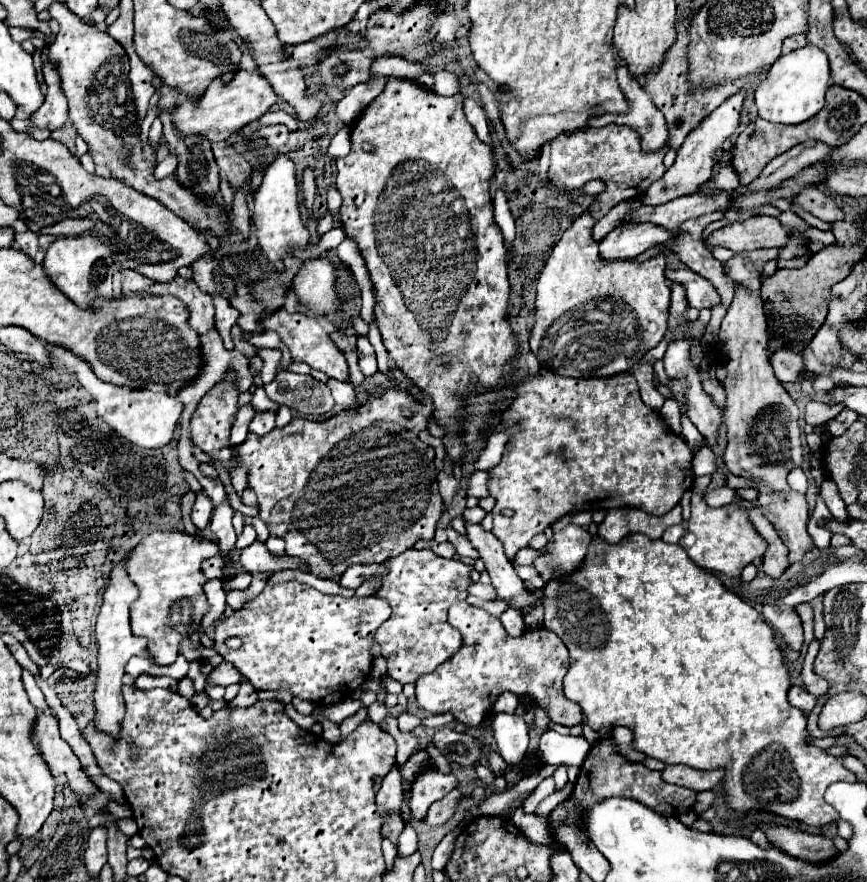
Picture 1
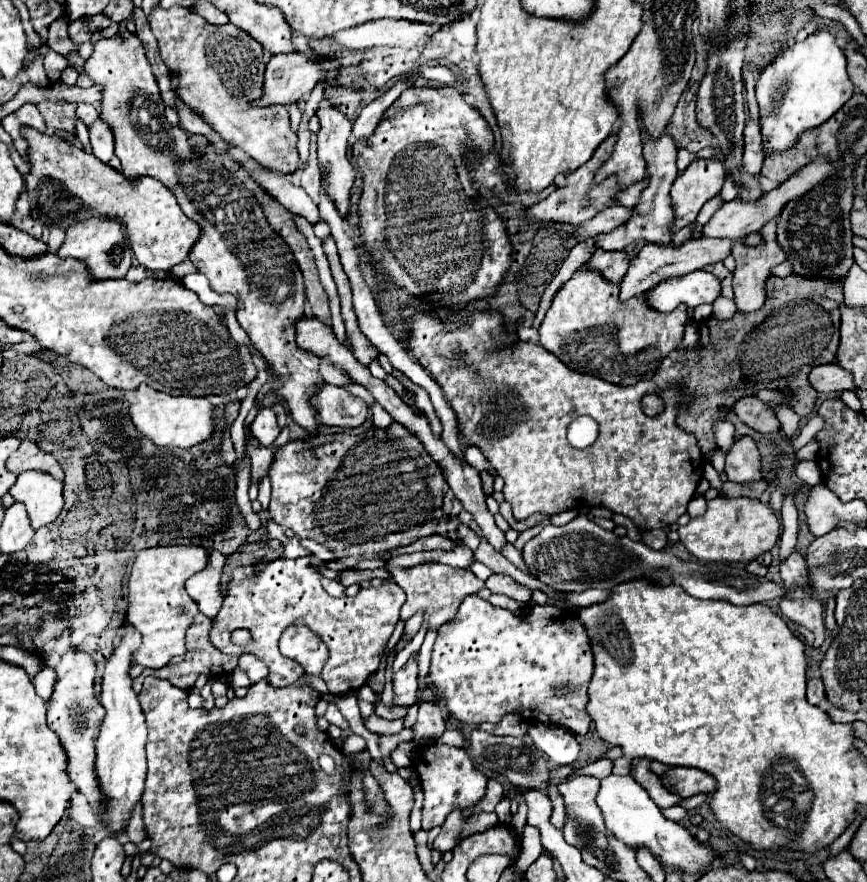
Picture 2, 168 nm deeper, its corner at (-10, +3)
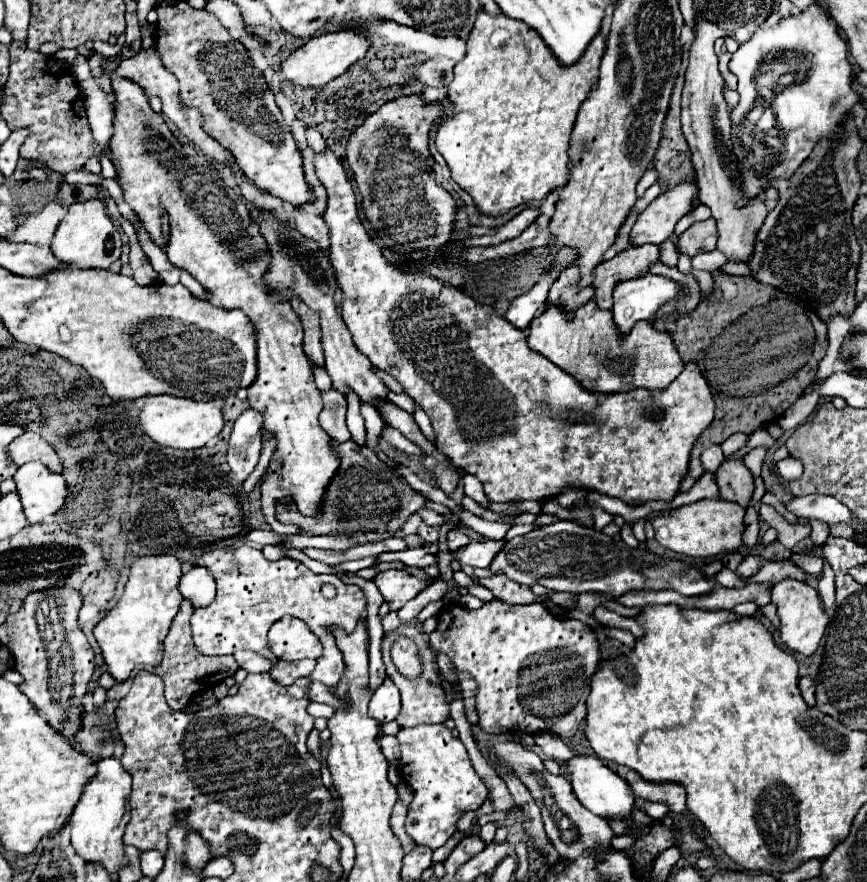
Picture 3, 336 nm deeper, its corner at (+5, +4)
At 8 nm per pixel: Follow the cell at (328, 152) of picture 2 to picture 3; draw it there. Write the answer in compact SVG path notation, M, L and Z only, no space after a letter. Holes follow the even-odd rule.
M326 150L326 154L316 154L316 174L320 178L320 182L326 186L328 192L328 208L324 214L324 220L330 228L330 242L332 242L332 250L330 250L330 260L338 278L338 284L342 288L342 318L354 338L354 344L358 346L358 350L362 350L362 354L366 354L370 358L370 362L384 370L386 374L390 374L392 378L396 378L404 392L408 396L412 396L412 400L416 400L416 404L428 414L432 426L434 426L434 434L436 434L436 448L440 452L444 452L444 456L448 456L452 460L452 464L456 468L464 468L468 474L474 474L482 484L484 484L484 492L492 502L510 502L514 498L520 500L552 500L556 498L556 494L560 494L562 488L566 486L584 486L588 490L596 490L600 494L612 496L612 498L620 498L626 504L632 504L636 500L648 502L648 500L672 500L672 496L678 492L678 486L682 482L682 478L688 472L688 460L690 460L690 450L696 442L696 438L700 436L700 432L714 420L714 400L710 394L710 386L706 384L704 376L700 374L700 368L696 364L686 364L686 368L676 376L676 380L660 392L648 392L644 388L640 390L632 390L632 392L622 392L622 394L590 394L586 392L572 376L568 376L566 372L562 372L558 366L554 366L552 362L548 362L542 354L532 352L528 348L526 336L522 330L516 330L516 326L512 326L506 318L498 316L494 312L492 306L484 306L474 302L470 296L466 296L464 292L460 292L458 288L454 288L448 282L442 282L430 274L424 272L410 272L406 268L396 266L394 262L386 260L382 256L380 246L376 246L372 242L372 238L368 236L360 216L358 216L358 208L356 208L356 196L352 192L352 186L346 178L346 172L340 164L340 160L334 156L332 150ZM564 410L584 410L588 412L598 424L590 422L582 422L582 424L570 424L570 422L558 422L552 414ZM662 412L662 420L654 422L654 414Z

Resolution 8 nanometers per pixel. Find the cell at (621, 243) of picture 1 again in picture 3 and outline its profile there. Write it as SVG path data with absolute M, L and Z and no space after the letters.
M568 266L558 280L552 284L546 306L556 306L562 308L566 318L572 318L572 314L584 306L588 300L592 300L594 296L594 288L586 286L586 288L578 288L578 280L580 280L580 272L576 266Z

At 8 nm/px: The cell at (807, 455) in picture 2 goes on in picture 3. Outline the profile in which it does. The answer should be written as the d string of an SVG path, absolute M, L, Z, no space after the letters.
M736 433L730 436L721 444L722 451L726 457L738 451L748 441L748 435L744 433Z

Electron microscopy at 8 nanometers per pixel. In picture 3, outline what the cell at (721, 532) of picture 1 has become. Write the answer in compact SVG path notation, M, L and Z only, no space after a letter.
M698 500L688 506L680 506L662 516L650 518L652 528L656 532L656 540L678 554L686 556L716 556L720 552L732 552L742 546L742 530L744 530L744 514L746 510L740 504L724 502L724 500Z

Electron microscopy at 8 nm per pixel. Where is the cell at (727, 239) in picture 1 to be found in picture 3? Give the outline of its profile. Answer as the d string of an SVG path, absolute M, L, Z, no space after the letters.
M644 244L644 246L630 246L616 258L596 266L592 286L594 286L594 302L598 304L598 308L600 310L612 308L612 290L616 282L648 272L650 264L658 260L660 260L658 246Z

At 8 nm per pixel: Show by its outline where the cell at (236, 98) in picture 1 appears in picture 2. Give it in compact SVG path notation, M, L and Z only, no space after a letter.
M291 53L291 55L273 55L267 63L267 69L265 69L265 81L263 81L263 95L251 103L255 103L257 107L269 107L269 105L289 105L289 103L295 103L299 101L303 95L311 93L313 87L317 85L321 73L325 73L325 79L331 81L339 75L337 71L339 65L333 65L329 61L323 59L323 65L317 67L307 55L303 53Z

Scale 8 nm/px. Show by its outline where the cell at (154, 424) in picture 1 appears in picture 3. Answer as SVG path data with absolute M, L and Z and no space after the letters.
M148 396L146 406L140 410L140 424L144 432L160 446L170 448L202 448L206 442L220 434L224 428L222 408L216 402L196 402L178 396Z

